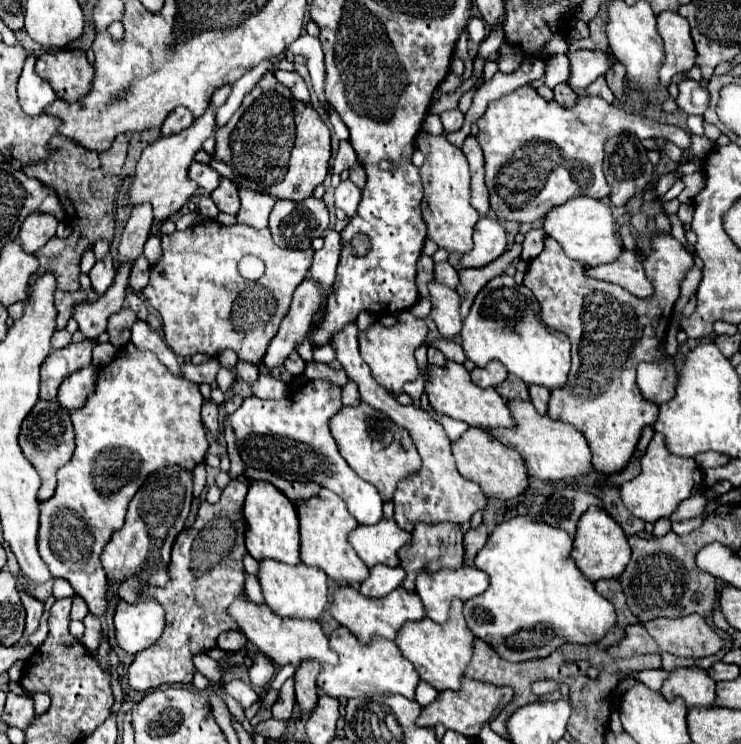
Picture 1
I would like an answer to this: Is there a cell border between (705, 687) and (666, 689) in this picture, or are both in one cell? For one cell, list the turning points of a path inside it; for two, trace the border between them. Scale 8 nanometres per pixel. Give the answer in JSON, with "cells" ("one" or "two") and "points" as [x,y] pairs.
{"cells":"one","points":[[675,684]]}

